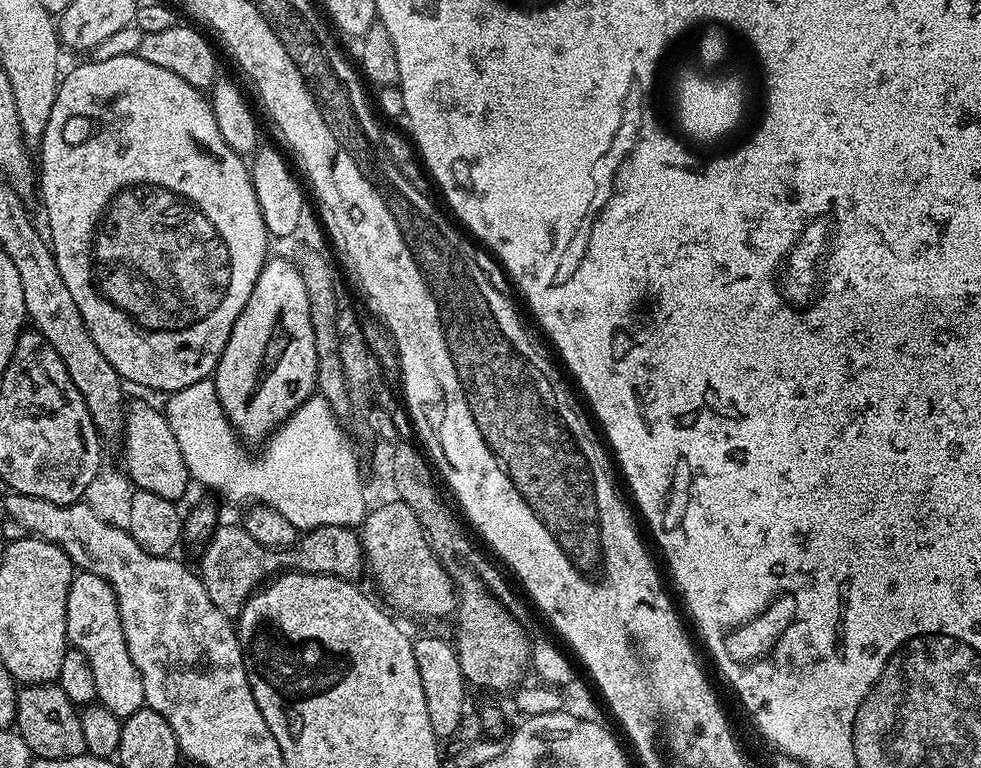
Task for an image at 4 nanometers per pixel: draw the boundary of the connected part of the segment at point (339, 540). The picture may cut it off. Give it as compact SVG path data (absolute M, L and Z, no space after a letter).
M239 523L223 524L213 531L212 537L203 545L204 557L200 560L198 575L206 586L206 594L210 594L210 602L214 602L214 606L218 606L218 610L230 618L239 617L252 593L269 578L285 570L352 580L366 568L364 548L360 544L359 535L351 528L313 528L305 531L291 548L277 550L260 545Z

